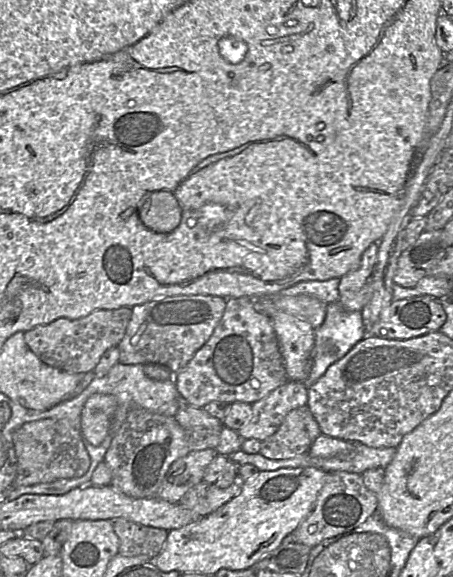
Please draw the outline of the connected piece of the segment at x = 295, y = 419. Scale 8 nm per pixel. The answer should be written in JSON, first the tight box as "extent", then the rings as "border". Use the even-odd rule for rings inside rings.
{"extent":[259,409,311,460],"border":[[[293,409],[286,415],[277,431],[261,441],[259,454],[274,460],[291,459],[308,452],[311,443],[303,412]]]}

